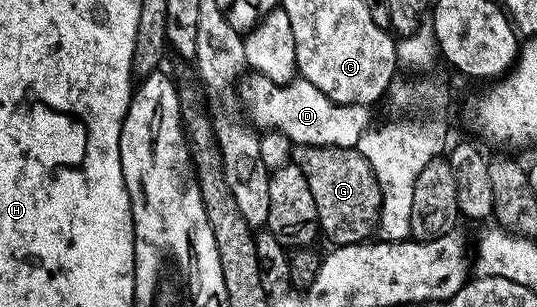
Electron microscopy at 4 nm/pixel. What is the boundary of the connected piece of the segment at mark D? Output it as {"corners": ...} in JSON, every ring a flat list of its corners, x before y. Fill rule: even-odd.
{"corners":[[255,71,241,82,240,105,249,124,262,131,288,135,294,145,331,145,353,149,360,135,372,125,371,110,365,105,341,105,330,101,324,91,316,91,316,87,307,81,295,79,278,85]]}

